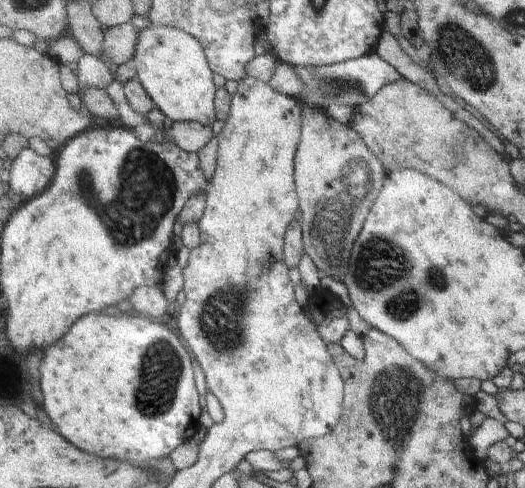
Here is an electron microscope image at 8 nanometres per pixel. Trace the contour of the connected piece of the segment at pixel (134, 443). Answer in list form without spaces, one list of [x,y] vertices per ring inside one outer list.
[[[88,314],[75,321],[70,331],[57,342],[44,349],[44,357],[41,361],[41,388],[44,394],[43,408],[55,423],[59,434],[63,434],[70,443],[73,443],[78,449],[84,450],[86,453],[98,456],[102,459],[123,460],[132,464],[140,464],[150,461],[158,462],[165,457],[170,457],[171,453],[185,444],[188,440],[200,431],[202,423],[200,423],[200,403],[198,403],[198,388],[196,379],[194,379],[194,365],[192,365],[192,357],[186,349],[186,345],[178,339],[178,335],[172,331],[172,328],[164,322],[164,319],[155,319],[140,315],[124,315],[124,317],[116,317],[116,315],[92,315]]]

